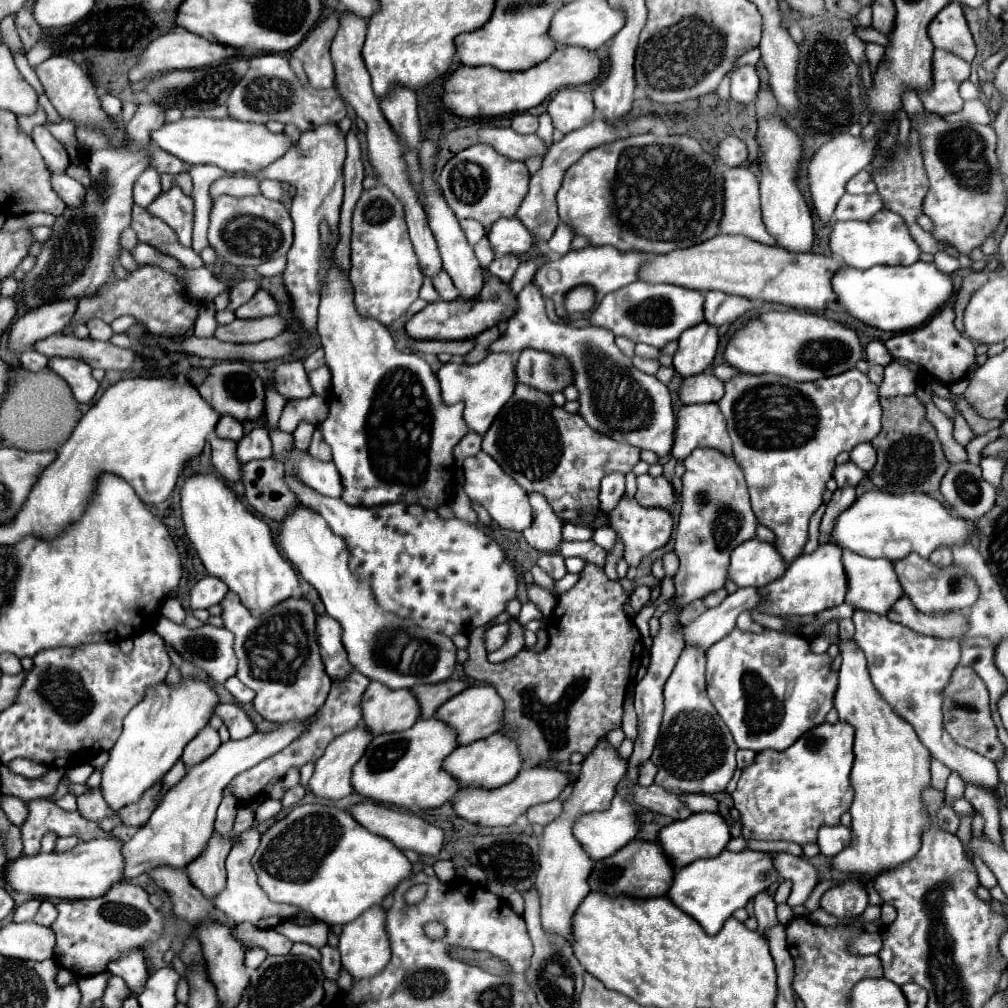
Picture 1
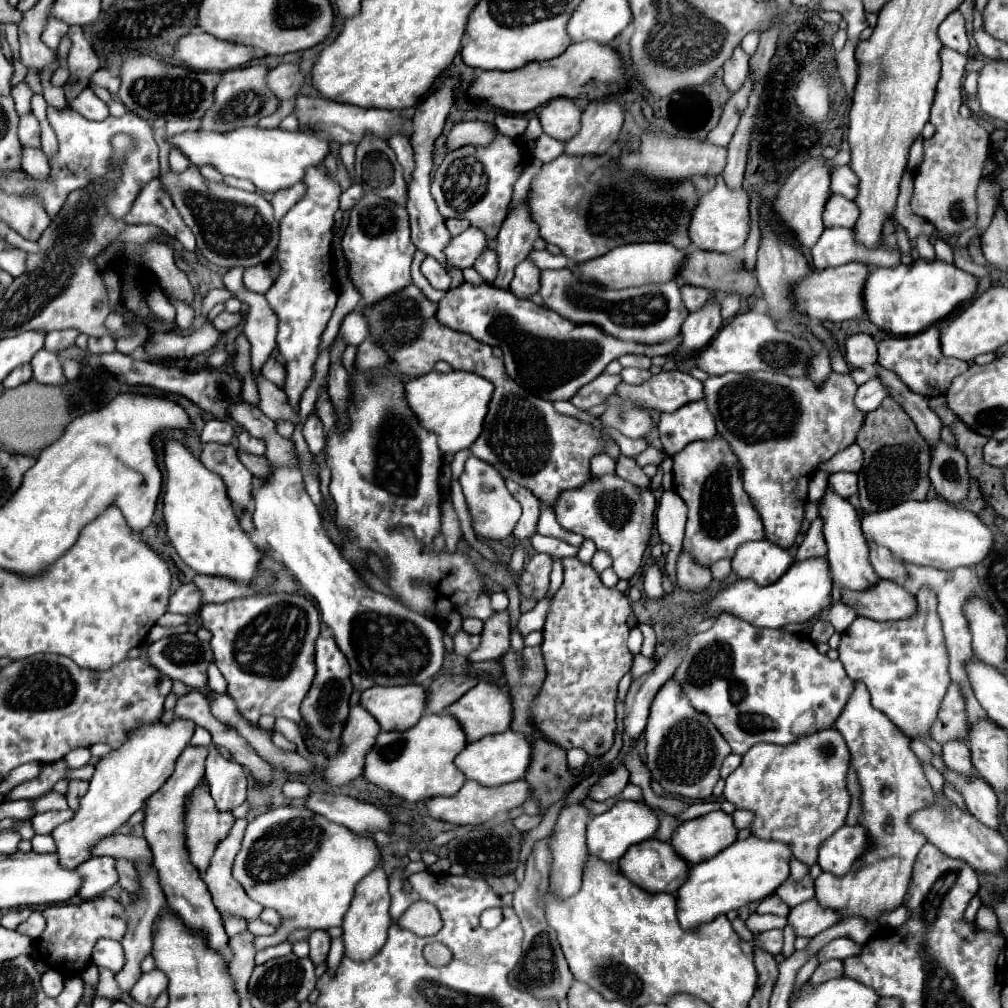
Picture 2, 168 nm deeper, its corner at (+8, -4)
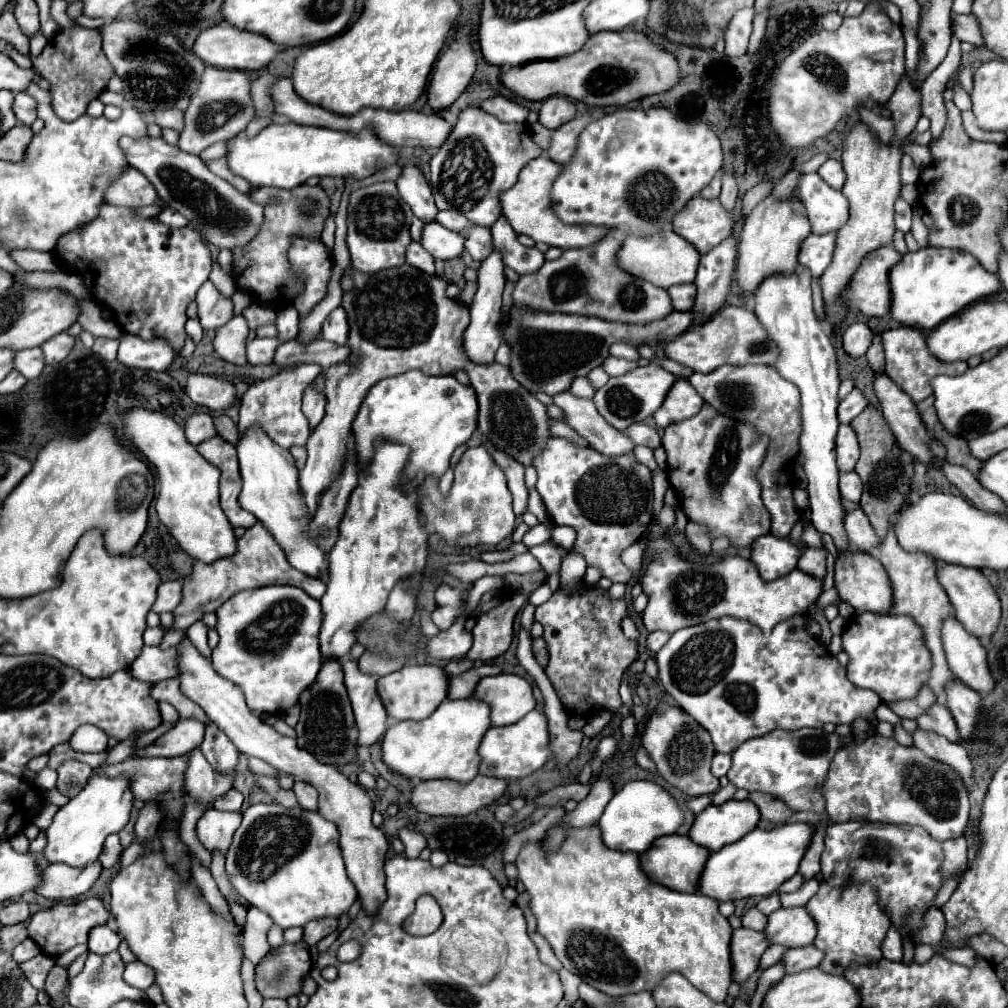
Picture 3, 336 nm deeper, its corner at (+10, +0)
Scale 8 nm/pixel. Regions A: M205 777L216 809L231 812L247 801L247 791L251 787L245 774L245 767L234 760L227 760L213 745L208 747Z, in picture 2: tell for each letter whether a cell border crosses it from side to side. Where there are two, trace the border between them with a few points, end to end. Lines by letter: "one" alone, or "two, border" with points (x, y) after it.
A: one

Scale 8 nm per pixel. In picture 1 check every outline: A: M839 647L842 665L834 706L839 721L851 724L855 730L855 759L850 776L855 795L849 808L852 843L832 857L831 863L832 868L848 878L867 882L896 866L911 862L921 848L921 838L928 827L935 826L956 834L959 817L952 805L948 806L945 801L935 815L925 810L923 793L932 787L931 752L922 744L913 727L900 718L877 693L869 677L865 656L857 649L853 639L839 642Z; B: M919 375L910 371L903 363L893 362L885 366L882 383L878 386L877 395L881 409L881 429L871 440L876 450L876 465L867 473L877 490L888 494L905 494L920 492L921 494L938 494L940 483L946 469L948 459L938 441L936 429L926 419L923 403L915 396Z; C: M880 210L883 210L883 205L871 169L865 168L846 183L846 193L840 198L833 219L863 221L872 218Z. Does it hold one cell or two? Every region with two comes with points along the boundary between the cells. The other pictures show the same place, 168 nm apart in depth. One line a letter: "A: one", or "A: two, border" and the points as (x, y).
A: one
B: two, border (914, 395), (895, 395), (879, 399)
C: two, border (846, 193), (861, 194), (876, 193)

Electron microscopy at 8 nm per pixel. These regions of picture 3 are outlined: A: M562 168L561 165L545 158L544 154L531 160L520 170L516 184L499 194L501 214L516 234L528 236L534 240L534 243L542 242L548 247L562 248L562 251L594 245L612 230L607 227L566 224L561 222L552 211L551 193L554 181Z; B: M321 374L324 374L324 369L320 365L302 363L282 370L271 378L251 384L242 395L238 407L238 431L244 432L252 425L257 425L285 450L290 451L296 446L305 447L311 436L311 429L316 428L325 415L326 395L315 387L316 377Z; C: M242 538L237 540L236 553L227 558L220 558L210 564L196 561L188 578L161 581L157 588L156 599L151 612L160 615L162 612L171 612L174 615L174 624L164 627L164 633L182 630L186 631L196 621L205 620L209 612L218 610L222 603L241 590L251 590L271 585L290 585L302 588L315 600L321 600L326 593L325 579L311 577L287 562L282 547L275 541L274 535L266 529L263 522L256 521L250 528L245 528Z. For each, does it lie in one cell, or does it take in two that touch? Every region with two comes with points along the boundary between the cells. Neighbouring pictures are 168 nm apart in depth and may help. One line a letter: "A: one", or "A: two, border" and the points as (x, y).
A: one
B: two, border (314, 383), (310, 383), (303, 390), (300, 408), (311, 428)
C: two, border (182, 580), (180, 601), (171, 612)

